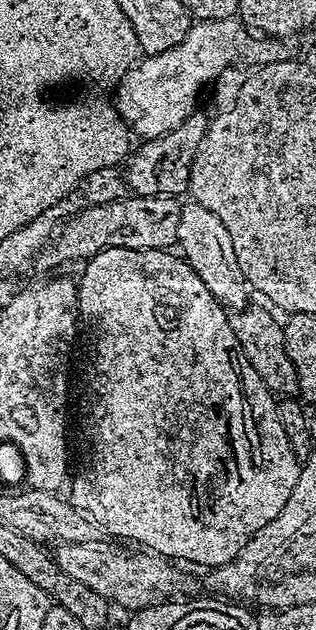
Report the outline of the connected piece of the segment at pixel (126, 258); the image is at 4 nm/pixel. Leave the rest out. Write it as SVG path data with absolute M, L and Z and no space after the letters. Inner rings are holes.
M104 248L102 252L89 258L84 266L86 266L85 274L89 278L80 280L77 284L77 306L80 319L92 318L99 324L98 363L104 381L94 383L91 388L97 395L93 400L93 440L97 445L93 448L93 461L90 462L85 476L72 481L72 484L74 483L72 499L78 508L100 520L108 531L110 528L117 535L114 537L125 542L136 542L166 558L178 556L181 560L190 560L195 566L202 566L206 561L216 563L237 558L244 550L245 544L287 506L287 500L291 498L293 491L289 488L273 488L277 484L275 482L269 484L265 480L277 480L277 474L263 474L263 470L269 472L271 466L275 472L275 464L283 462L281 456L285 456L287 442L281 444L281 440L277 440L277 446L271 448L271 442L265 440L265 444L269 446L261 446L261 448L255 446L253 458L249 458L251 462L243 466L243 418L241 416L245 412L245 406L239 388L241 384L249 384L251 376L245 376L243 364L246 362L241 362L239 358L239 354L245 352L245 347L231 320L229 324L229 316L225 313L226 305L209 293L207 286L194 272L193 265L188 259L182 258L173 250ZM161 440L201 440L201 460L161 460Z

